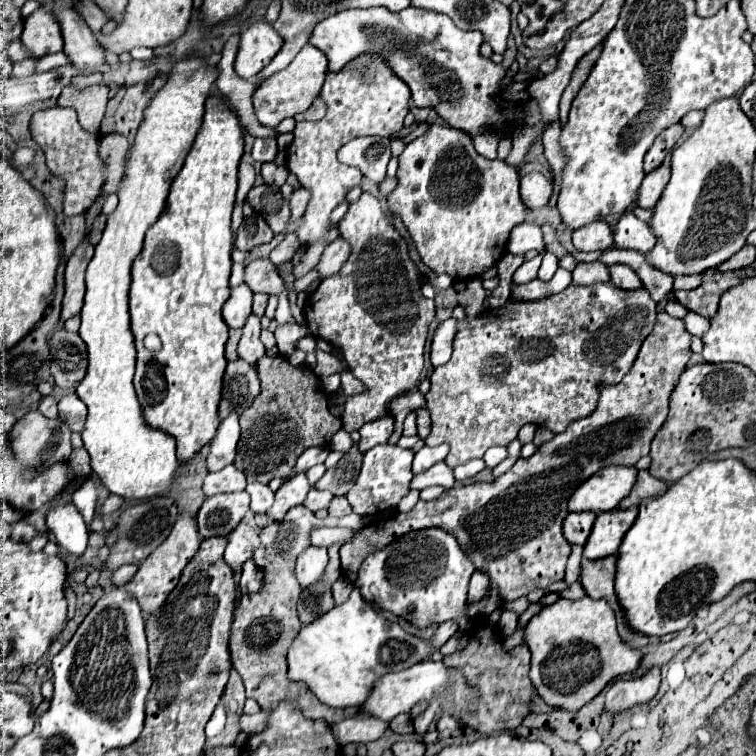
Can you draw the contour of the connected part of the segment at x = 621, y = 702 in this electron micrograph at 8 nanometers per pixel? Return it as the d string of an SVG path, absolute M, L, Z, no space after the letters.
M658 667L650 669L646 675L636 679L616 679L604 701L604 711L612 717L618 717L624 711L630 711L638 705L644 705L654 699L660 685L660 673Z

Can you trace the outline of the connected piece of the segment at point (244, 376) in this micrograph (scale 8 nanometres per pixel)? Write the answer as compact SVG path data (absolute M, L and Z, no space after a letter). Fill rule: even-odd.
M238 359L228 363L222 385L222 399L218 407L220 419L226 419L230 413L242 413L256 399L260 391L260 379L256 367Z

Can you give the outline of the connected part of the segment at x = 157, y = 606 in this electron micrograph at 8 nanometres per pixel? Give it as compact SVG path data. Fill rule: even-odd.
M182 511L178 515L178 519L176 519L176 523L174 523L174 527L170 531L170 535L166 537L166 541L152 551L152 555L138 567L138 571L130 579L130 583L126 583L126 589L138 599L144 615L154 615L156 611L162 609L162 605L166 603L170 591L178 585L178 579L182 575L182 569L196 555L200 543L202 543L202 539L198 535L196 517L192 517L188 511Z

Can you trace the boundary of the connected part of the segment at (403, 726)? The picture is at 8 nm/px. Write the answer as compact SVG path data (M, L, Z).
M398 715L390 721L390 729L394 733L400 733L400 735L412 735L414 729L412 729L412 721L410 721L410 715Z

